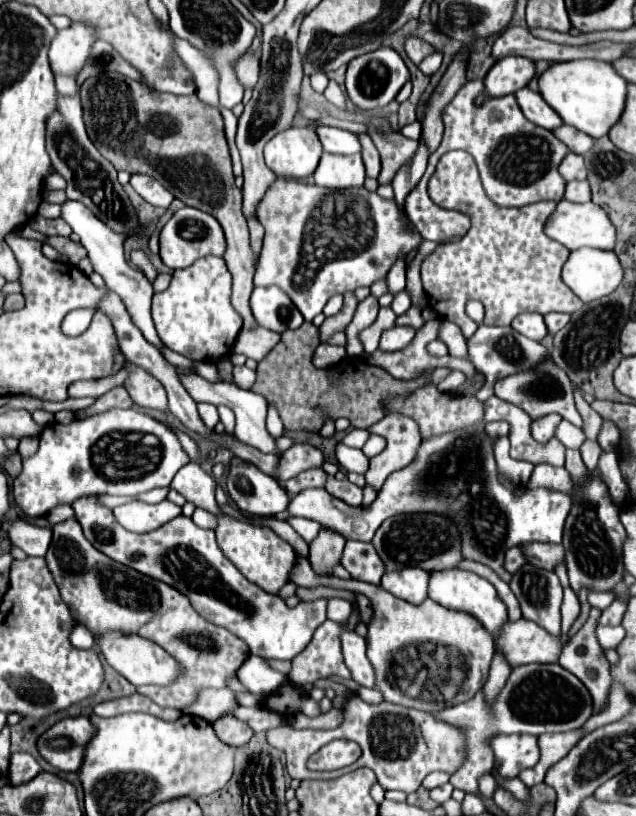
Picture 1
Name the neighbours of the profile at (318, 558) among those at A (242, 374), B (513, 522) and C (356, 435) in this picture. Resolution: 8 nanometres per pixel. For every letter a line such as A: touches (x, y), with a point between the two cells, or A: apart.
A: apart
B: touches (335, 530)
C: apart

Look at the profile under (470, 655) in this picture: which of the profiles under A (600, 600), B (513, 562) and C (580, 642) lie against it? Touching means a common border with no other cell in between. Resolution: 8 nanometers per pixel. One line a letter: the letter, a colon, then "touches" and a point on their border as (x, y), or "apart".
A: apart
B: apart
C: apart

